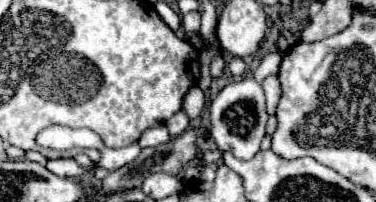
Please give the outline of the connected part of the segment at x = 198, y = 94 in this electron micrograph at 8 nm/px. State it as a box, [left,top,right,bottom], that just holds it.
[183,85,205,119]

